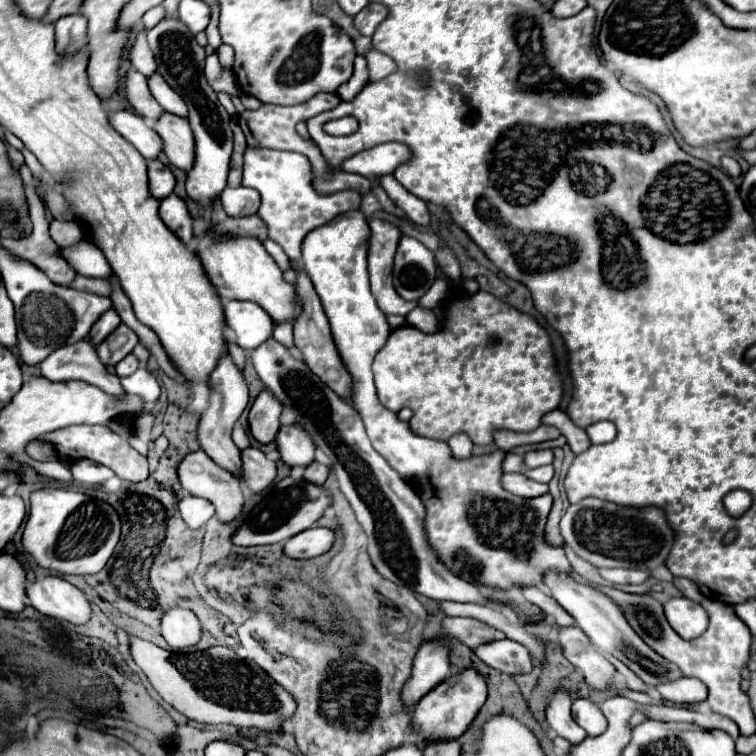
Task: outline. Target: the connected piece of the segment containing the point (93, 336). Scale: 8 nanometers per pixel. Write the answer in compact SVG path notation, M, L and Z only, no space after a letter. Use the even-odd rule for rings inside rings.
M113 308L107 310L107 312L93 324L93 328L91 328L91 332L89 332L89 342L91 342L93 346L99 346L119 324L121 324L121 320L119 320L117 312L115 312Z

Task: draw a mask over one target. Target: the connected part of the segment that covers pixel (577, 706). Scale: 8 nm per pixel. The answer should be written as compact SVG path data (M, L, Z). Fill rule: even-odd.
M579 698L573 702L573 718L589 736L599 736L607 730L607 720L603 712L589 698Z

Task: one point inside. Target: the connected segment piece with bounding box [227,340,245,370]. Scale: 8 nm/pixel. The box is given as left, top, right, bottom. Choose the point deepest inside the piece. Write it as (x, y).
(238, 355)

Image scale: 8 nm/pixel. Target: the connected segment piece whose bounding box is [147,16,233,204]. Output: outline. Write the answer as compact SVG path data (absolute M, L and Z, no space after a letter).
M165 16L155 28L147 32L149 46L155 54L157 70L165 78L165 82L187 102L189 108L189 124L195 134L195 162L191 170L187 172L187 194L195 202L207 202L215 200L223 188L227 186L227 172L229 172L229 158L233 150L233 132L231 132L231 116L227 110L219 104L217 92L209 86L205 74L203 74L203 62L205 62L205 50L197 44L195 36L187 26L183 26L181 20Z

